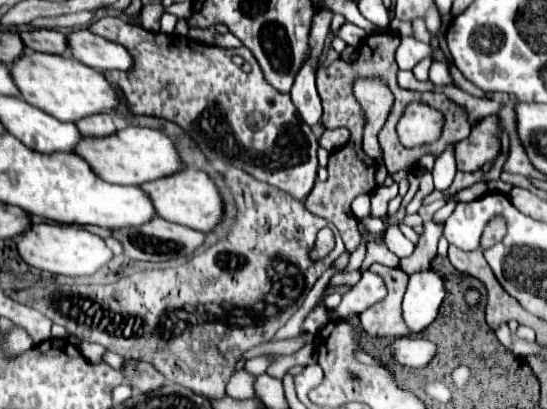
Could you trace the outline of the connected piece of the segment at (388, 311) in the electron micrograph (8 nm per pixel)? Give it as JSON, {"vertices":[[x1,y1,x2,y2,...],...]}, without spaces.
{"vertices":[[371,264,369,270,383,276,387,296,361,314,363,330,371,336,387,336,387,338,409,336,411,332,401,318,401,296,403,296,401,286,407,284,409,276,399,268,387,268,383,264]]}

